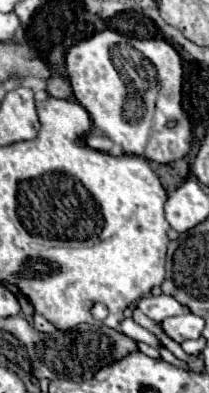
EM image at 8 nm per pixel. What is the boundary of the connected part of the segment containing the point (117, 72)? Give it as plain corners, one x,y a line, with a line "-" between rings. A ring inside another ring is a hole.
103,30
93,38
71,46
65,54
65,68
73,96
89,112
93,126
111,138
111,142
121,146
123,154
145,156
147,160
169,164
189,152
193,142
193,126
187,114
183,114
183,126
177,126
177,130
167,130
163,126
163,150
147,150
153,132
153,114
159,86
163,84
163,88
183,88
183,62
167,40
137,40
113,30

